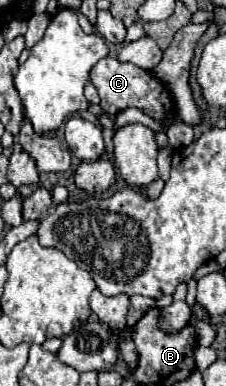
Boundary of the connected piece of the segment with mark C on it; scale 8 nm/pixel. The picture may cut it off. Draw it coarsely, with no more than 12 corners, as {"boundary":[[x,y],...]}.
{"boundary":[[104,57],[90,77],[100,107],[136,107],[154,119],[174,111],[150,71]]}

